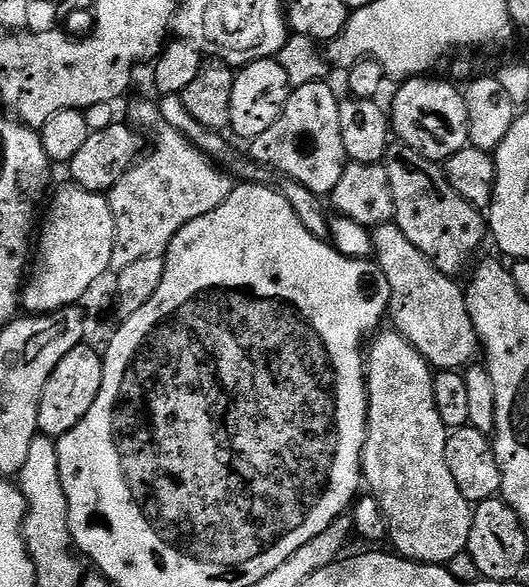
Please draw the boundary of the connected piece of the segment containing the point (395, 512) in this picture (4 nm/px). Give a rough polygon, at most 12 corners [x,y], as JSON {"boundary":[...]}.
{"boundary":[[393,329],[364,355],[364,483],[403,559],[466,551],[435,372]]}

